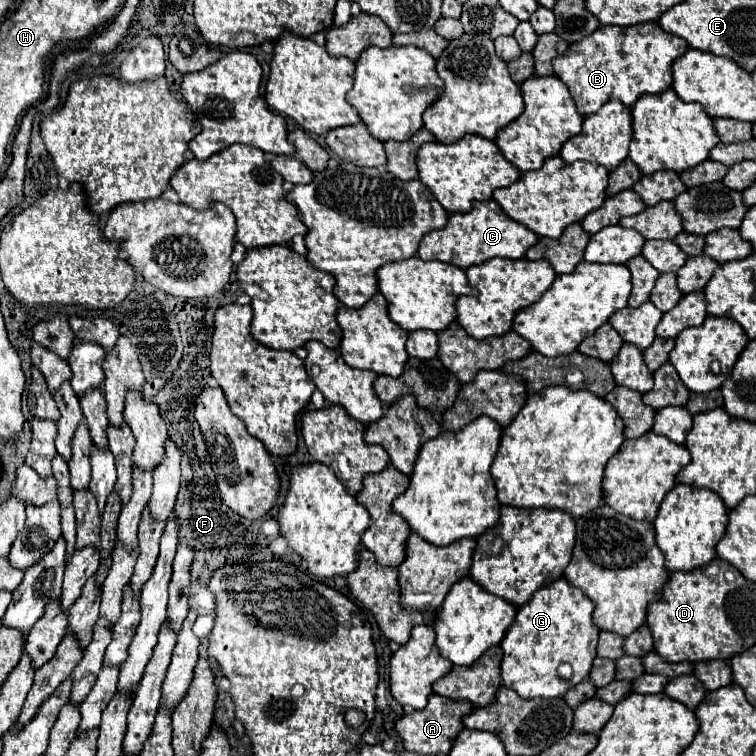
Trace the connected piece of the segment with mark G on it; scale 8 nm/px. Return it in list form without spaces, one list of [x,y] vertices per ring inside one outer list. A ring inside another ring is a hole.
[[[557,579],[555,583],[539,589],[517,611],[519,615],[515,615],[515,623],[509,627],[501,643],[501,677],[505,687],[511,687],[523,699],[553,699],[563,697],[567,689],[587,679],[591,663],[595,659],[595,645],[599,633],[591,619],[591,599],[587,599],[579,589],[571,587],[571,583],[567,583],[565,579]],[[563,661],[573,667],[573,675],[569,681],[557,675],[557,665]]]

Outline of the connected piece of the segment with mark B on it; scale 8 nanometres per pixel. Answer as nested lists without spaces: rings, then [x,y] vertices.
[[[639,23],[635,27],[601,25],[595,33],[569,45],[563,55],[557,55],[553,71],[569,87],[577,111],[587,117],[609,99],[631,107],[645,93],[667,91],[673,83],[671,63],[687,49],[685,39],[665,33],[657,23]]]

